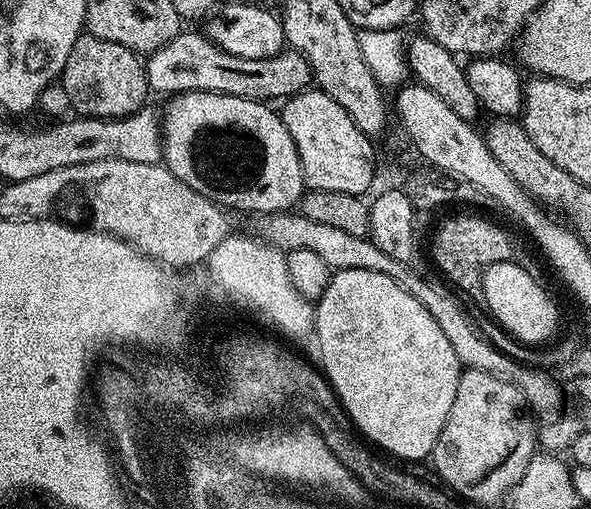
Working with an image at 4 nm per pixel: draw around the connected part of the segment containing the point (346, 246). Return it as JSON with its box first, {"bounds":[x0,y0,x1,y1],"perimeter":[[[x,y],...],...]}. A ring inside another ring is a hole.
{"bounds":[259,212,562,416],"perimeter":[[[299,212],[269,213],[259,220],[261,239],[272,247],[283,252],[294,249],[311,250],[314,254],[326,262],[328,268],[333,271],[342,269],[374,270],[375,273],[384,273],[392,281],[398,282],[407,293],[426,306],[433,315],[435,322],[442,329],[442,334],[450,341],[463,367],[482,370],[484,373],[494,374],[503,380],[510,380],[523,394],[525,403],[541,416],[555,415],[561,408],[562,392],[559,386],[550,376],[551,373],[540,368],[531,368],[513,360],[509,355],[497,350],[494,345],[470,324],[459,302],[444,289],[433,286],[432,283],[413,272],[405,261],[390,258],[383,254],[367,237],[354,236],[335,229],[334,226],[313,222]]]}

